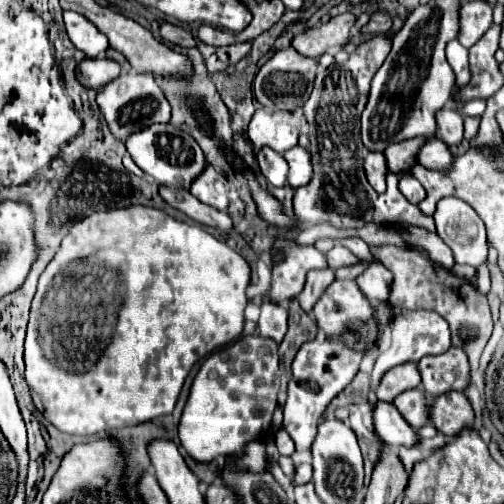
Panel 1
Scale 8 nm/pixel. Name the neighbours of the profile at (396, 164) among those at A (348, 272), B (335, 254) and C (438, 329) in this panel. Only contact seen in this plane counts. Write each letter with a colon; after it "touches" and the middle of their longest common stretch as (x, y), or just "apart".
A: apart
B: apart
C: apart

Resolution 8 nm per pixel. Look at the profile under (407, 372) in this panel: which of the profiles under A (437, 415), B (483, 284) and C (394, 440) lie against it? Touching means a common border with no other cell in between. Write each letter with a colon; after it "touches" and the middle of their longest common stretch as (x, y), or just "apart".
A: apart
B: apart
C: touches (384, 400)

